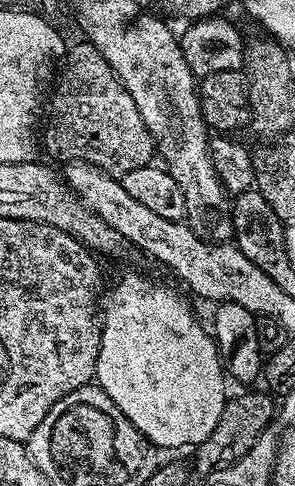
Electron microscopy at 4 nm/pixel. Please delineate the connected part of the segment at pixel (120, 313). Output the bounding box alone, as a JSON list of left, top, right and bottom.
[96,272,228,450]

